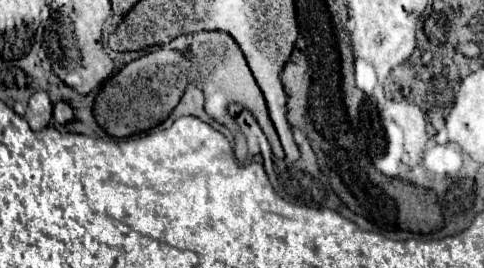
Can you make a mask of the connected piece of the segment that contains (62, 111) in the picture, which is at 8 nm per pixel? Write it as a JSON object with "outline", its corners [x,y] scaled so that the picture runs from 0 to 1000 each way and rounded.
{"outline":[[[124,377],[124,384],[112,392],[112,451],[116,451],[120,466],[136,466],[136,459],[145,459],[149,444],[153,444],[153,422],[149,422],[149,399],[145,399],[140,384]]]}

